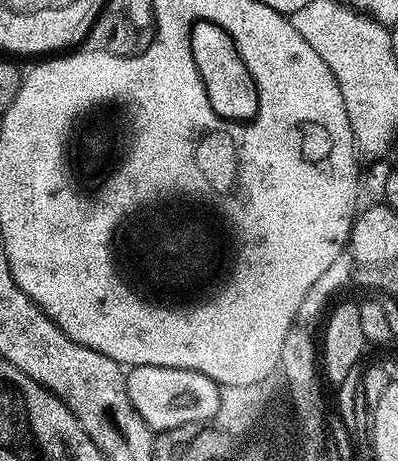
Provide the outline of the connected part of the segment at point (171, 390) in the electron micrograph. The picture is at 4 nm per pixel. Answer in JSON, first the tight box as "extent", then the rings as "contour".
{"extent":[126,365,220,431],"contour":[[[132,365],[126,370],[127,394],[141,419],[153,431],[179,427],[181,424],[210,423],[218,413],[220,385],[192,369]]]}

